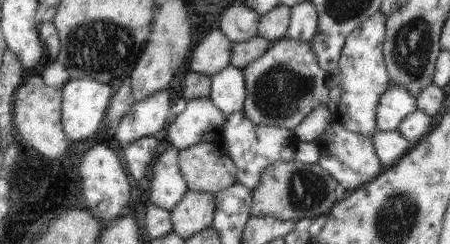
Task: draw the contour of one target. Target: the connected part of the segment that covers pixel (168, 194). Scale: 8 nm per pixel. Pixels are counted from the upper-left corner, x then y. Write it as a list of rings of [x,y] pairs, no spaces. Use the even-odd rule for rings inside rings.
[[[169,144],[165,151],[152,161],[152,166],[149,201],[156,207],[173,211],[189,190],[178,166],[178,149]]]

